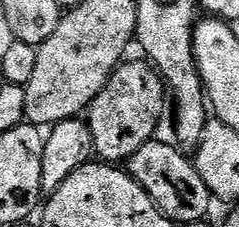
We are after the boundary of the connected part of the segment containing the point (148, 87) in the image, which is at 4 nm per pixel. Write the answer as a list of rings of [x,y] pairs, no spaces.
[[[123,60],[88,110],[94,153],[106,163],[126,163],[144,143],[155,140],[162,112],[168,109],[166,82],[149,60]]]

